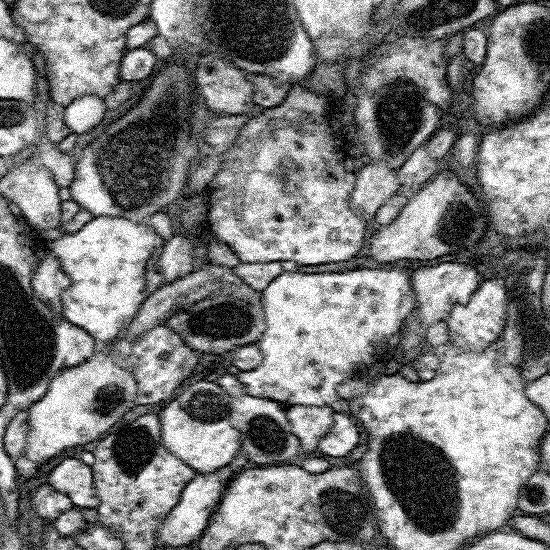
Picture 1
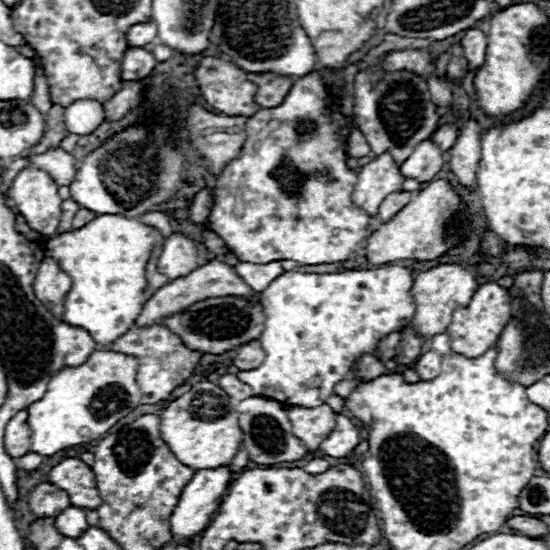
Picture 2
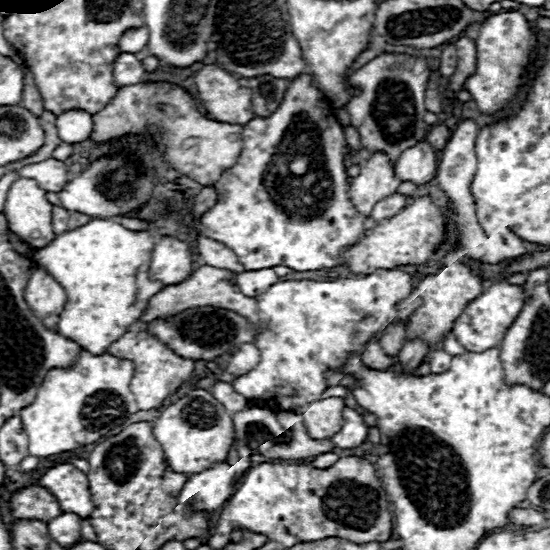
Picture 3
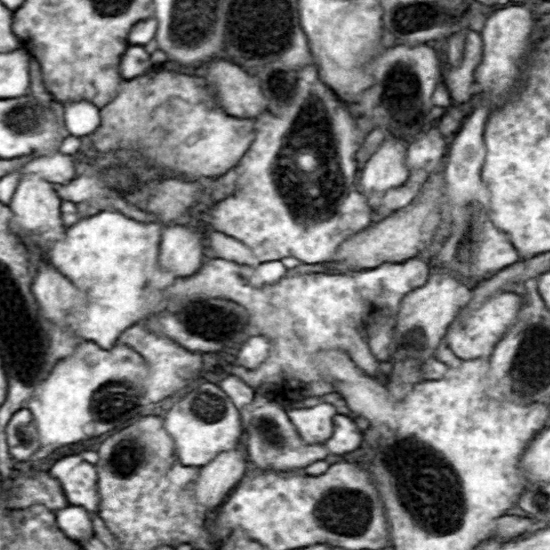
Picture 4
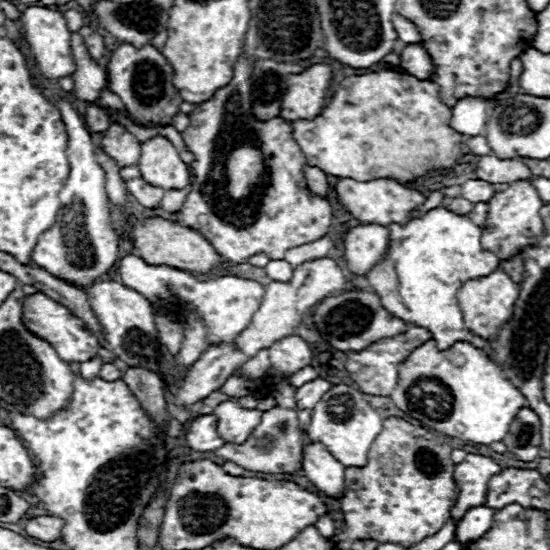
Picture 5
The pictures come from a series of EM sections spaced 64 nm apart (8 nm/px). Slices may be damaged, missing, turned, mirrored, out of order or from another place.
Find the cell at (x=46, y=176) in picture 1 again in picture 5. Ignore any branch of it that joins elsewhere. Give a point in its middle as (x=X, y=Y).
(x=512, y=223)

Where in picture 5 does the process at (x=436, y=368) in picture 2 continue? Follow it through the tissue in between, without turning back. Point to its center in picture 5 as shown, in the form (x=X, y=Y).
(x=108, y=372)

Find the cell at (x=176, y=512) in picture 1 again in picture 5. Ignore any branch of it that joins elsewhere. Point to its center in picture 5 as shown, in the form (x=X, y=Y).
(x=322, y=469)

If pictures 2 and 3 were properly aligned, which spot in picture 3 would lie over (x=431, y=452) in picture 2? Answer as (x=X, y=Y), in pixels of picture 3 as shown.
(x=439, y=445)

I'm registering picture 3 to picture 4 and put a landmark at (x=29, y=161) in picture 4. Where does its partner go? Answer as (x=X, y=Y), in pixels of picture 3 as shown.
(x=21, y=168)

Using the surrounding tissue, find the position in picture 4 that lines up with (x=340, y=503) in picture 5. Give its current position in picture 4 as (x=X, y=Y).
(x=209, y=503)

